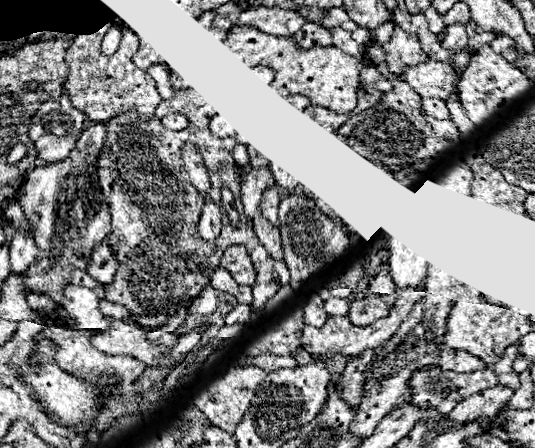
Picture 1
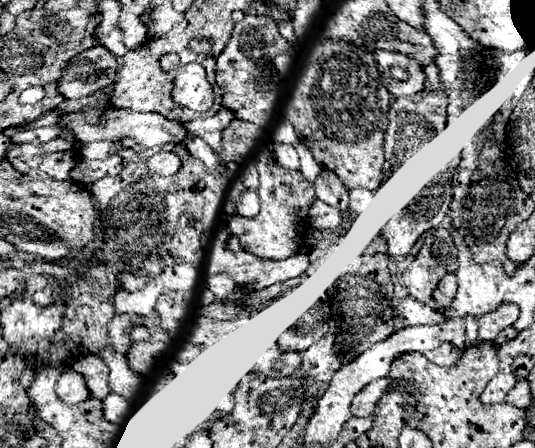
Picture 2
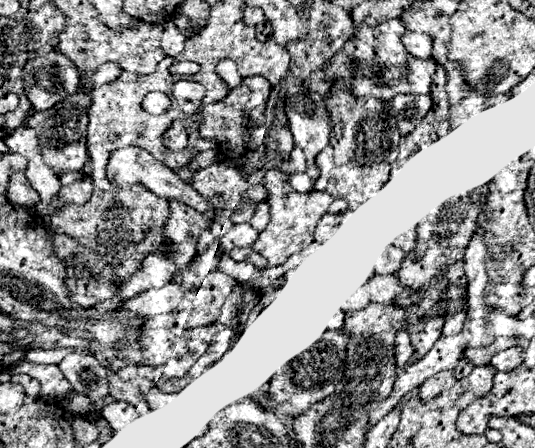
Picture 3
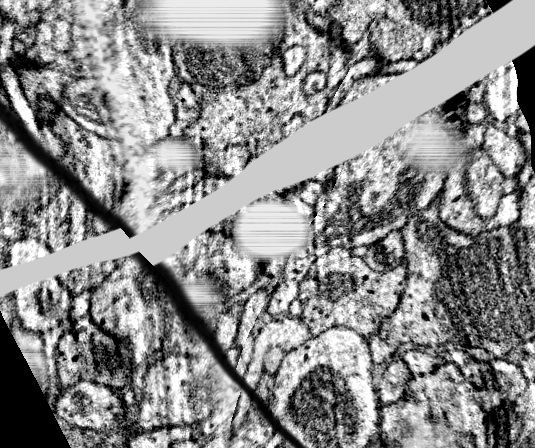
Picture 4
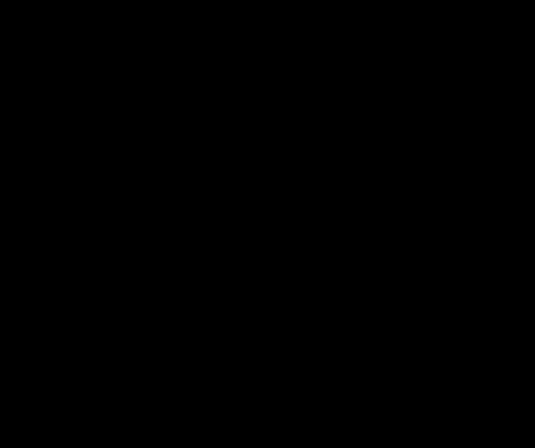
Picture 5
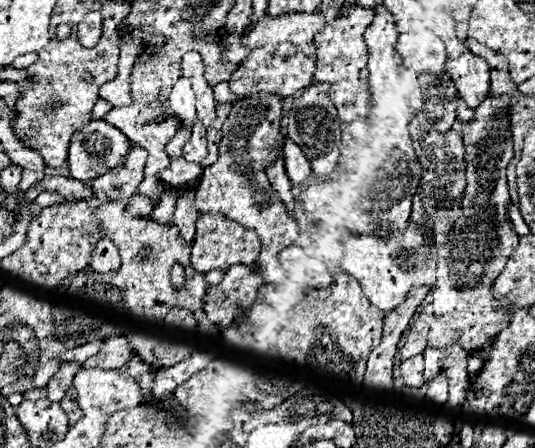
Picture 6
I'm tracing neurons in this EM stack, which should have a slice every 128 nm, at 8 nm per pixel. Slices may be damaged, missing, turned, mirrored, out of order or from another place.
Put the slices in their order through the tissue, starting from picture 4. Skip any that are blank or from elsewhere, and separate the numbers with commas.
4, 6, 2, 3, 1

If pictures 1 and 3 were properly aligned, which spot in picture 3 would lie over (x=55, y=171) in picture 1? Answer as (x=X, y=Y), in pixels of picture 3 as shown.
(x=41, y=114)

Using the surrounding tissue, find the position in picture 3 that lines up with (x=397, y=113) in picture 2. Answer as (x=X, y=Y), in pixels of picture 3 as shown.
(x=411, y=140)

